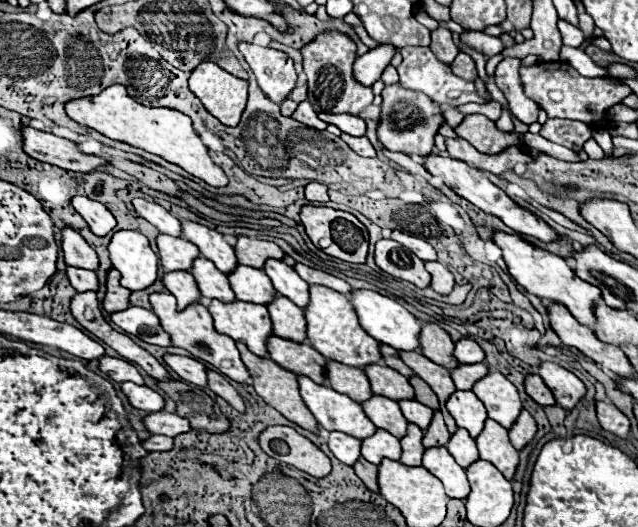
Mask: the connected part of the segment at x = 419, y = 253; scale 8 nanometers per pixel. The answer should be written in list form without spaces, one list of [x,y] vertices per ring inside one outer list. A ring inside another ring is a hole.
[[[395,230],[391,234],[391,238],[395,242],[399,242],[401,246],[409,248],[417,258],[421,258],[423,262],[429,262],[429,260],[437,260],[437,254],[433,250],[433,246],[429,242],[425,242],[423,238],[417,238],[413,234],[407,234],[407,232],[401,232],[401,230]]]

